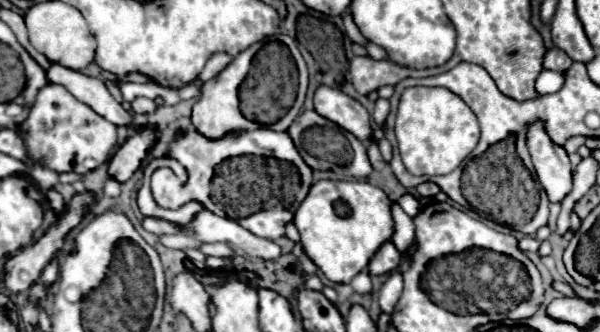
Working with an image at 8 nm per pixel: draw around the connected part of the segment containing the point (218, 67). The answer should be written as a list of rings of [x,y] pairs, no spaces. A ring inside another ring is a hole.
[[[214,53],[210,59],[208,59],[208,63],[206,63],[206,67],[202,69],[202,73],[200,73],[200,81],[204,83],[204,81],[208,81],[208,79],[212,79],[214,75],[218,75],[228,63],[232,61],[232,57],[228,55],[228,53]]]

